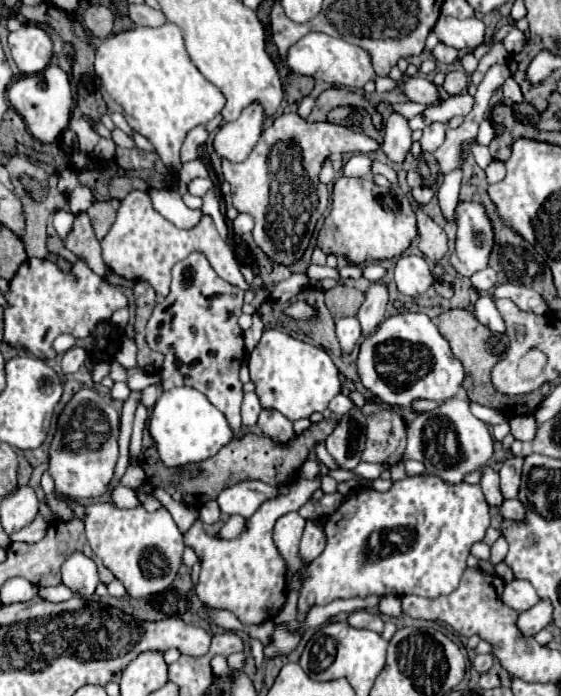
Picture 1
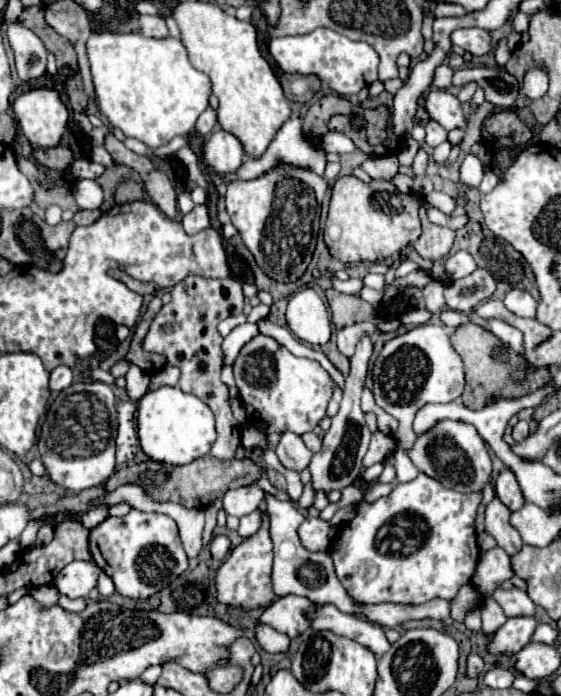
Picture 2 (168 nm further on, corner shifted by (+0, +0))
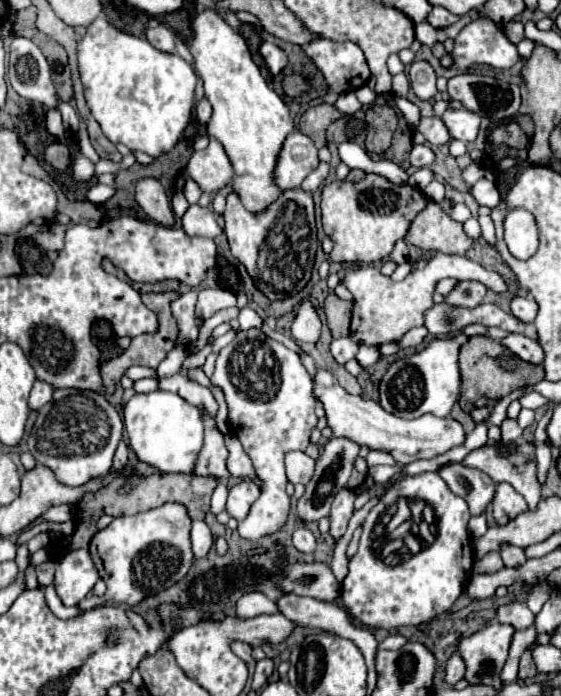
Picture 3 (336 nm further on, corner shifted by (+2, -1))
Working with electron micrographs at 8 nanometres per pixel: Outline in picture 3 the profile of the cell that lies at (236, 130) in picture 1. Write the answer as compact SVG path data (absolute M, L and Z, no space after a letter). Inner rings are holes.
M215 138L209 140L205 150L193 152L187 172L203 188L203 192L217 192L233 178L231 160L227 158L223 144Z

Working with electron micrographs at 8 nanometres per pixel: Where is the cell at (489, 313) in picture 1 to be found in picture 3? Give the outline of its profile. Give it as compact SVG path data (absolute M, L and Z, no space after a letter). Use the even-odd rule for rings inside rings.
M507 334L501 340L501 344L507 346L511 352L515 352L525 362L531 362L531 364L541 364L543 362L543 348L539 346L537 340L531 340L523 334Z

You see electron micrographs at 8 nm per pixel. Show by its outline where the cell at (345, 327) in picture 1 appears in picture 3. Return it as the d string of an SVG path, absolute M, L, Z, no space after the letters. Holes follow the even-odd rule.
M351 336L335 338L335 340L331 342L331 354L333 354L333 358L335 358L339 364L345 364L347 360L355 358L357 350L359 350L359 344L357 344Z

